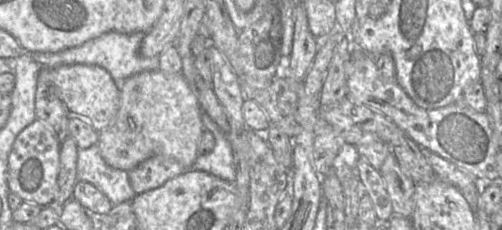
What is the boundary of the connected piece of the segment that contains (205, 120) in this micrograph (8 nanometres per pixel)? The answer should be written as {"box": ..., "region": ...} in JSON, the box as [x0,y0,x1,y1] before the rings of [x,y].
{"box":[189,111,236,183],"region":[[[201,111],[201,120],[204,127],[213,134],[215,146],[209,154],[198,156],[189,169],[205,171],[235,183],[236,173],[230,142],[205,111]]]}

